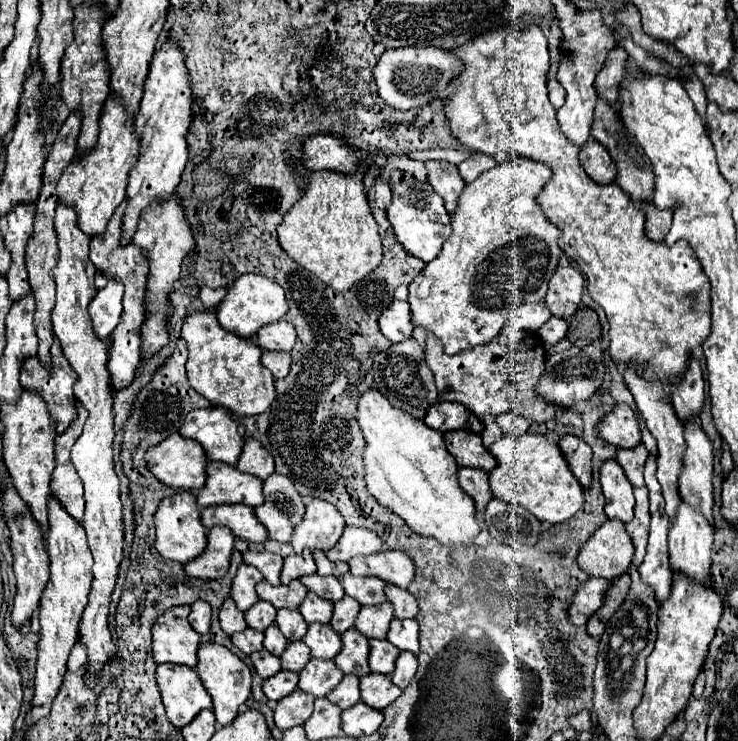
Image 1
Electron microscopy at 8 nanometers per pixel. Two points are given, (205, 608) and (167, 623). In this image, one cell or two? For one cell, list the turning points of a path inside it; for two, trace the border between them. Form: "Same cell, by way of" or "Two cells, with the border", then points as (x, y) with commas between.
Two cells, with the border (190, 606), (190, 613), (188, 616), (189, 623), (191, 624), (191, 627), (200, 636), (202, 636), (204, 640)

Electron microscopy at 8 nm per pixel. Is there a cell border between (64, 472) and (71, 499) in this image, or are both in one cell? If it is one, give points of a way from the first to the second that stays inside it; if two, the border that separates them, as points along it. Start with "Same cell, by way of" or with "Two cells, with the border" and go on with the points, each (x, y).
Same cell, by way of (67, 487)

